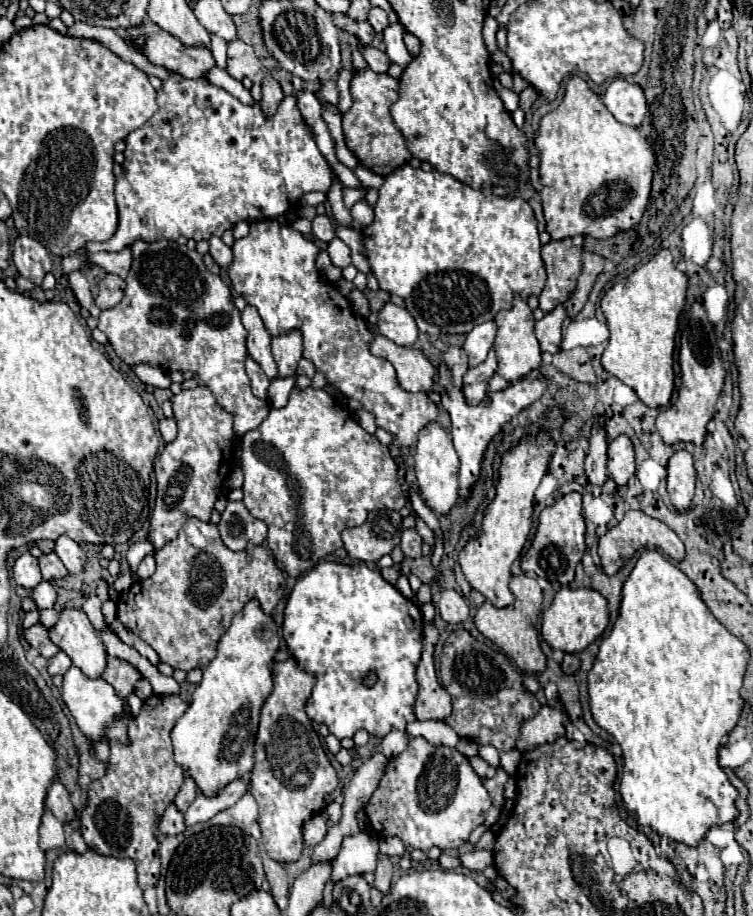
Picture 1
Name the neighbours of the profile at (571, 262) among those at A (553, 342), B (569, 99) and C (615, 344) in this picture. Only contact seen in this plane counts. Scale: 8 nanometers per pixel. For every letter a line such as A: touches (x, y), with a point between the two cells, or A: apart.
A: touches (554, 307)
B: touches (562, 239)
C: apart

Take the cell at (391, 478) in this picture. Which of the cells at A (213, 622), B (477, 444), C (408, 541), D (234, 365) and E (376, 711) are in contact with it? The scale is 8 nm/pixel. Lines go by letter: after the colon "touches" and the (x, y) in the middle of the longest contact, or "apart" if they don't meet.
A: touches (276, 561)
B: apart
C: apart
D: touches (258, 425)
E: touches (310, 569)

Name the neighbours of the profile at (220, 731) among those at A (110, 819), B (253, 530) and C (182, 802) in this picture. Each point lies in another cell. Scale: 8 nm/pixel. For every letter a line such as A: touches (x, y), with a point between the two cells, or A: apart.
A: touches (172, 743)
B: apart
C: touches (194, 783)

